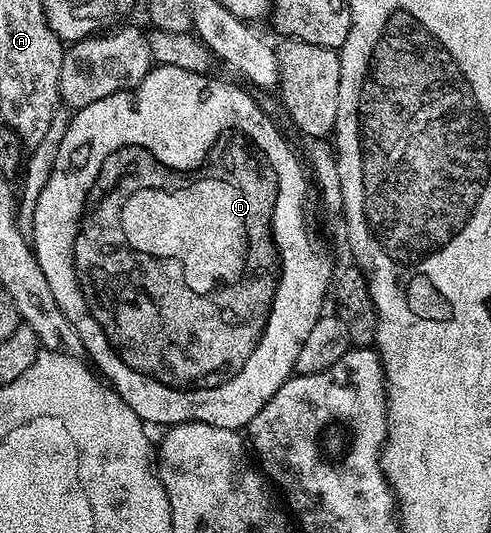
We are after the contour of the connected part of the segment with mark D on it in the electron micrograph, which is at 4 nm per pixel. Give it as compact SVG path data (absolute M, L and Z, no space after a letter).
M156 64L150 72L141 79L141 83L135 89L123 89L119 93L109 95L105 99L97 99L97 103L89 103L83 109L76 109L70 114L68 130L61 142L61 149L57 154L56 163L53 164L52 174L49 181L41 190L41 195L37 198L36 215L33 217L33 227L29 234L33 242L36 261L40 264L45 278L49 281L49 286L53 290L53 296L57 299L57 305L66 315L69 323L76 329L77 335L83 341L83 349L86 356L93 362L94 368L109 382L112 389L133 407L133 411L148 426L163 425L170 427L189 423L190 421L200 421L209 423L215 427L225 427L236 431L246 430L248 423L273 399L275 392L283 386L287 380L295 373L297 355L301 351L301 343L305 343L309 331L313 331L313 323L317 323L319 317L324 316L323 300L328 300L329 290L333 285L333 268L331 261L315 246L315 241L311 238L311 233L307 230L307 181L309 185L309 173L304 162L299 162L299 157L295 154L295 149L283 138L283 133L270 121L269 113L259 106L258 100L246 93L246 88L238 89L235 85L230 85L227 81L218 81L215 75L206 73L194 73L193 71L181 71L181 67L172 65Z

